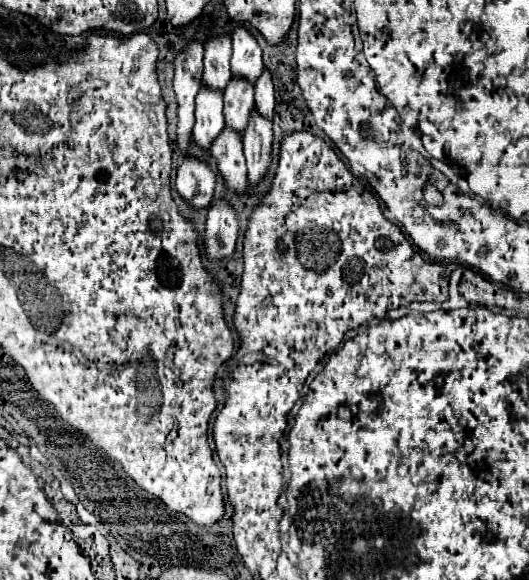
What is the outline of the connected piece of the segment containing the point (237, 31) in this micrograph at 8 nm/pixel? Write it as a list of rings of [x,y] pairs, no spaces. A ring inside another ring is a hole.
[[[236,26],[232,30],[232,48],[232,74],[254,82],[264,68],[262,48],[258,46],[256,38],[244,26]]]

